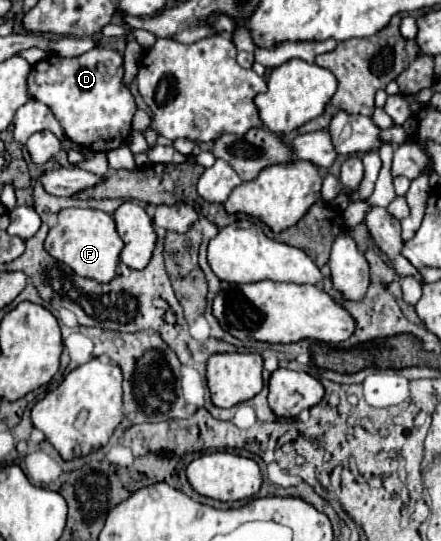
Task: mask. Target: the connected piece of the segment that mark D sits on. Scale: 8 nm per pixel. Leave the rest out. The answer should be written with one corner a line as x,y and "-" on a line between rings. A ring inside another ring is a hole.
93,48
77,58
47,56
37,62
29,74
29,94
53,110
71,142
93,152
107,152
127,140
137,110
121,78
123,56
111,48

